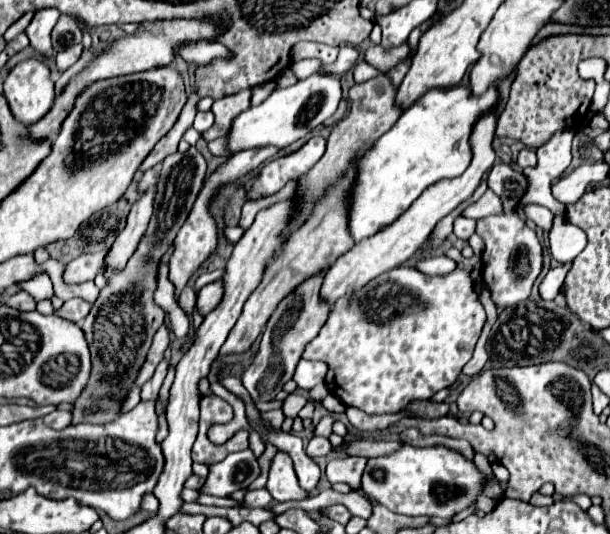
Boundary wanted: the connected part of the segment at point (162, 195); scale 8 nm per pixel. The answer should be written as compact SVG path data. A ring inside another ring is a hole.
M191 147L185 153L177 151L165 157L157 181L153 217L149 221L147 233L143 235L137 251L133 253L133 257L121 273L105 273L109 275L109 285L101 291L91 313L81 323L81 329L89 341L93 365L87 387L79 397L81 401L89 399L91 403L115 403L121 407L127 393L135 385L137 369L141 369L141 365L145 363L149 345L153 341L153 333L157 333L165 319L163 309L153 303L157 263L161 261L163 253L173 243L177 231L187 219L193 201L203 185L205 169L205 159L195 147Z

